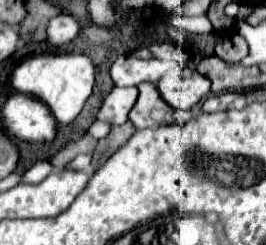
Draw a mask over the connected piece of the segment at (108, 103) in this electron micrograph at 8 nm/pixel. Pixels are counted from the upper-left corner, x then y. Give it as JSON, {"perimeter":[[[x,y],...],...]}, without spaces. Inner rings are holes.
{"perimeter":[[[114,88],[102,102],[96,118],[102,122],[108,122],[110,126],[120,126],[128,120],[128,112],[132,110],[136,102],[138,90],[132,88]]]}

